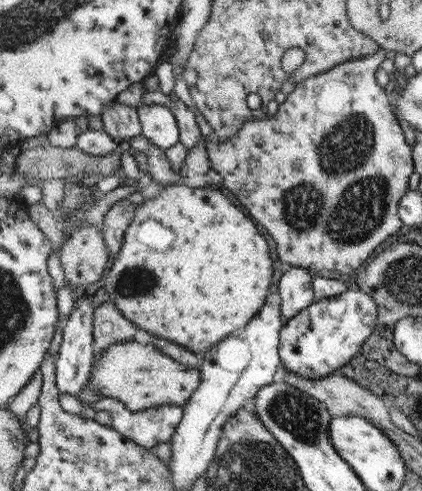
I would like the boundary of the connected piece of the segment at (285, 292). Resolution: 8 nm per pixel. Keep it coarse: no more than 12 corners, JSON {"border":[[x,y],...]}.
{"border":[[303,267],[283,273],[278,285],[283,317],[315,301],[313,277]]}

